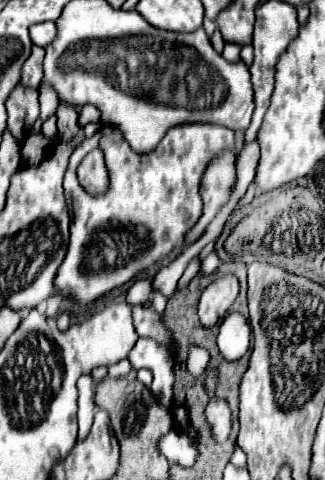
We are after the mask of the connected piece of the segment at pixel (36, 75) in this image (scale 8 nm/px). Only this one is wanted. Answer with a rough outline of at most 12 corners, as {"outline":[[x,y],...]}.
{"outline":[[32,48],[22,66],[20,84],[38,88],[42,80],[44,50]]}

